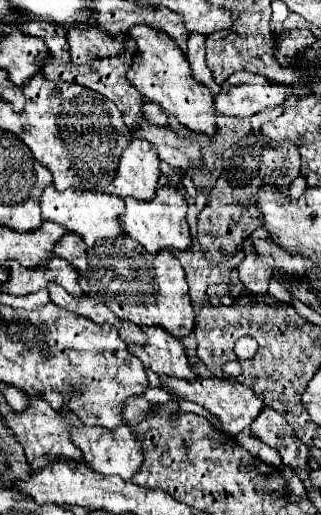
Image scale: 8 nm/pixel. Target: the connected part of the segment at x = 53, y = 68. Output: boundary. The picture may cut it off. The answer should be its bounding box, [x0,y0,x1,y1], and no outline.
[43,51,145,131]

